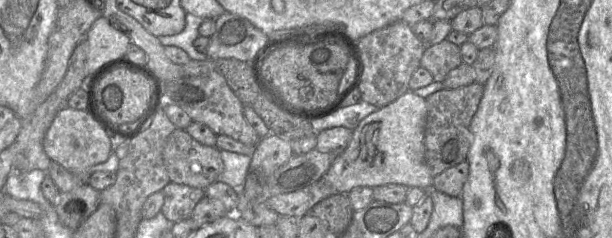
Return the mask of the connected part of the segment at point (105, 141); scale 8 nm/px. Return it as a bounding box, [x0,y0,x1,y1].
[43,106,112,182]

